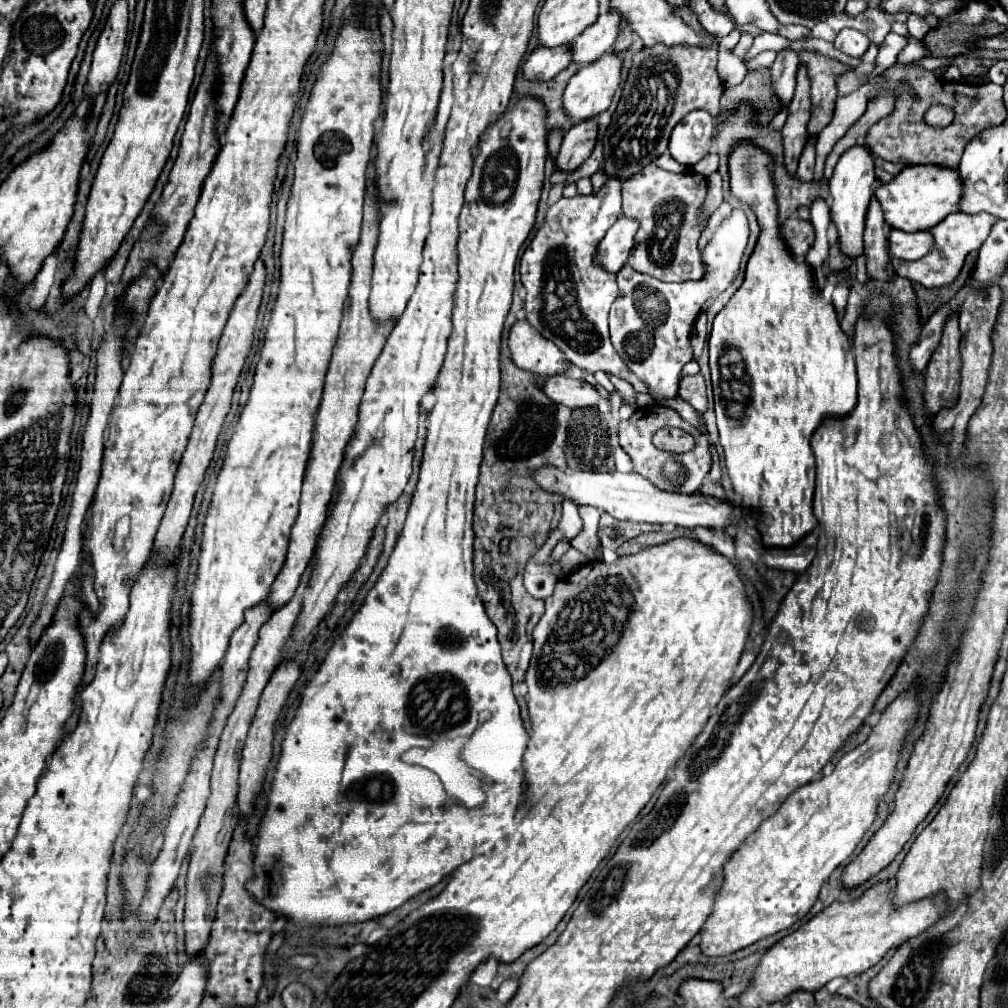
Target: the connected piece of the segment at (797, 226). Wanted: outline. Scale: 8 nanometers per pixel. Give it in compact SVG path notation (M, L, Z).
M787 218L783 222L783 238L789 244L791 252L795 254L797 260L803 260L805 254L809 252L809 248L815 242L815 230L813 224L809 220L801 220L801 218Z

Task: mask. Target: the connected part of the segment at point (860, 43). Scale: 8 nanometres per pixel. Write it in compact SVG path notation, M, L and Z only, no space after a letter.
M843 28L835 38L835 48L849 54L849 56L861 58L865 54L865 50L869 48L869 40L853 28Z

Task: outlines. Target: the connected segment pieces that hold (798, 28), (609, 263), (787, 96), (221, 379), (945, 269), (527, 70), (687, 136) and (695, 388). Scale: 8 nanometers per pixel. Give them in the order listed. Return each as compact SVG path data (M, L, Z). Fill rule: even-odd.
M801 25L782 26L778 31L778 34L780 36L792 40L801 40L804 37L806 37L809 33L810 29Z
M617 218L617 222L607 230L605 238L597 246L595 262L609 274L617 274L623 264L627 262L627 256L633 248L633 236L637 230L637 222L631 218Z
M795 50L777 52L777 60L771 66L771 76L773 76L773 90L783 102L783 106L787 106L793 98L797 68L799 68L799 54Z
M259 258L255 262L253 274L249 276L247 288L243 290L243 294L235 302L235 308L233 308L233 312L231 312L231 316L229 316L229 320L225 324L223 336L219 340L219 350L217 350L217 356L213 360L213 380L211 380L211 386L209 386L209 390L205 394L205 400L203 400L203 404L201 404L201 408L197 412L197 420L195 420L187 450L185 450L185 454L181 458L181 464L179 464L179 470L175 474L175 488L173 488L171 500L167 504L165 516L163 516L161 526L157 530L157 536L155 536L153 550L163 552L165 556L173 556L177 552L177 548L179 548L181 536L183 536L185 526L189 522L189 514L191 514L191 508L193 508L195 492L197 492L197 488L201 486L201 482L205 478L205 472L207 472L207 468L211 464L211 458L213 458L213 452L215 452L215 444L217 444L219 432L221 432L223 422L225 422L225 418L227 418L227 414L231 410L233 390L237 386L239 374L241 374L243 364L245 364L245 360L247 360L247 356L251 352L251 346L253 346L253 332L255 332L255 324L257 324L259 306L261 306L261 300L263 300L265 278L267 278L265 262Z
M955 212L955 214L949 214L935 228L931 228L931 234L935 238L935 250L933 252L929 252L927 256L923 256L921 260L915 260L915 262L891 258L891 268L895 270L895 274L899 274L903 278L909 278L911 282L919 282L925 288L947 286L957 278L957 274L959 274L959 270L961 270L961 266L965 262L965 256L971 250L977 250L983 244L983 240L989 236L991 226L995 222L997 222L997 218L987 214L987 212L979 212L979 214Z
M571 44L555 46L555 48L545 48L539 46L533 50L523 66L523 74L529 80L551 80L557 76L561 70L565 70L573 60L573 48Z
M693 110L679 122L679 126L673 128L669 152L679 164L693 166L709 152L711 134L713 116L707 114L707 110Z
M701 374L695 376L683 376L679 384L679 396L691 404L695 410L705 412L707 410L707 394L705 394L705 380Z

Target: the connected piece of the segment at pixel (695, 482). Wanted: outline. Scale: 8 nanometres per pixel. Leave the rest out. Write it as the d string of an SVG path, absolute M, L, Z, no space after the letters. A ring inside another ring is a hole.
M651 404L651 406L639 408L629 420L623 420L619 424L619 444L631 456L637 474L647 478L649 482L655 482L655 486L659 486L661 490L675 490L675 492L683 492L683 494L693 494L693 492L699 490L699 486L701 486L701 482L703 482L703 478L705 478L705 474L709 472L709 466L711 466L709 440L707 440L705 434L699 434L695 428L689 428L687 432L693 434L693 438L697 442L695 450L691 450L687 454L663 452L663 450L655 448L655 444L653 444L655 432L663 426L677 426L677 428L687 430L689 422L679 418L679 414L673 408Z

